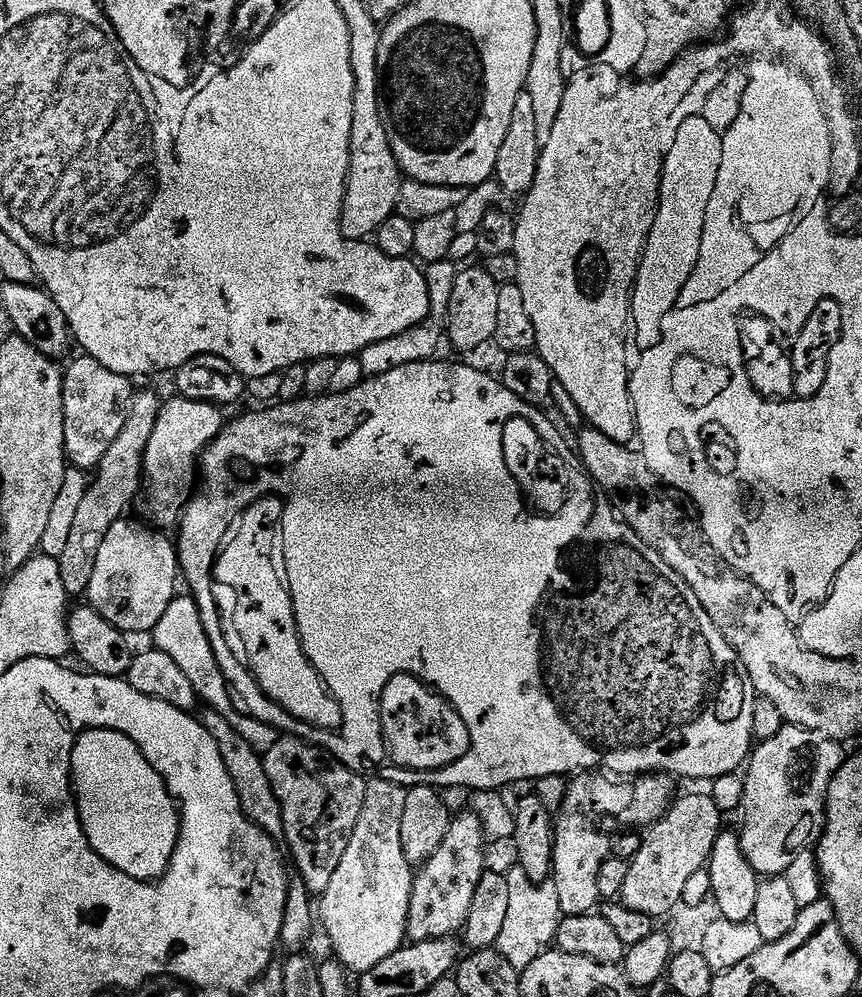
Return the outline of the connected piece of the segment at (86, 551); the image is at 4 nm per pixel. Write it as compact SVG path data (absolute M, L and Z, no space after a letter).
M137 391L132 398L132 406L128 410L126 426L122 426L122 434L114 438L110 450L101 458L95 469L95 478L85 490L85 498L79 504L75 515L74 526L71 527L70 538L67 539L66 550L59 558L62 570L62 586L69 597L83 597L90 586L90 578L94 578L94 566L98 562L98 550L102 542L106 542L106 534L114 522L125 519L128 507L142 492L142 471L144 468L144 451L150 442L150 434L154 434L154 422L158 422L158 414L162 407L161 397L152 392Z

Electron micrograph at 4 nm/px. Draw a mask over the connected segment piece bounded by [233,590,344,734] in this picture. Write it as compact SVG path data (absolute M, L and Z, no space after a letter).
M280 590L280 598L276 596L274 602L264 608L264 616L260 618L256 618L256 610L250 612L250 608L238 608L238 621L233 629L242 642L248 658L247 667L254 675L253 684L262 697L274 698L274 706L298 725L318 726L318 730L326 734L342 734L342 706L338 706L334 694L328 691L324 680L305 656L297 633L291 595L282 596Z

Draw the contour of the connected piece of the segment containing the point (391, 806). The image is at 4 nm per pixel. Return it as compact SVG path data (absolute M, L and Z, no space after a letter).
M371 777L366 782L366 799L358 816L358 826L354 826L354 834L346 846L346 854L342 854L342 862L338 862L338 870L334 870L334 878L330 878L330 886L326 886L324 895L318 900L318 920L324 923L328 931L328 940L336 951L335 959L352 974L370 971L378 966L378 962L382 962L382 958L390 958L390 954L406 944L414 879L413 865L405 858L405 851L402 850L402 813L407 792L403 783L396 783L389 777Z

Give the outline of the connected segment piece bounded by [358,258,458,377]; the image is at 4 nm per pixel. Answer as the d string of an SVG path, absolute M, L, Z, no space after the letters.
M451 259L429 263L423 271L427 278L428 293L430 294L431 310L427 319L416 327L404 331L394 338L388 338L383 342L376 342L359 353L358 359L363 368L365 377L381 376L383 373L392 372L400 365L414 366L416 362L430 359L438 350L444 338L446 321L448 317L449 302L454 292L457 265Z

